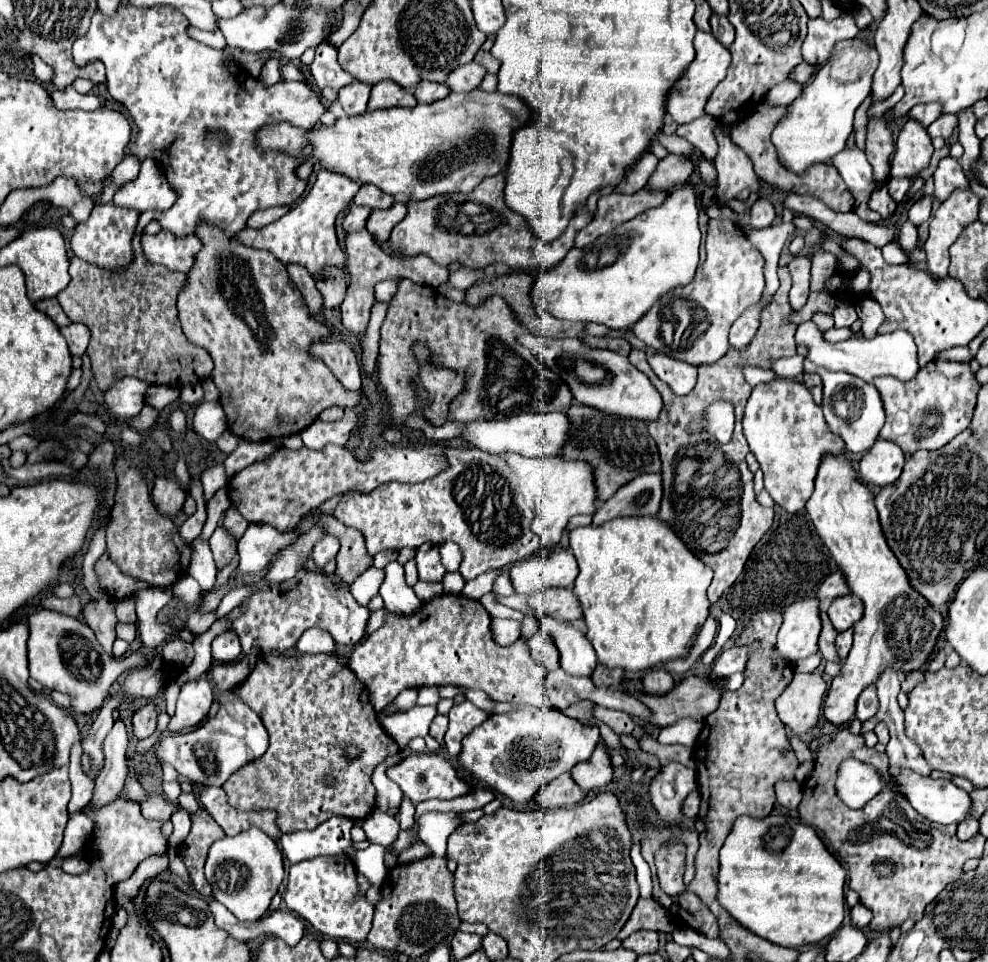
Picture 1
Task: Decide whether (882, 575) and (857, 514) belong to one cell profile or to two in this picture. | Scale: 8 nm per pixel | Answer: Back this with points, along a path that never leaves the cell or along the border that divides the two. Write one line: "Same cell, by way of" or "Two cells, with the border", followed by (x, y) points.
Same cell, by way of (876, 562)

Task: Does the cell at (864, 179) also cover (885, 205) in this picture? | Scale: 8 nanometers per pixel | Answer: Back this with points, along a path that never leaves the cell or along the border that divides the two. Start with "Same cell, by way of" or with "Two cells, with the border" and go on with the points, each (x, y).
Two cells, with the border (877, 184), (876, 190), (872, 193), (872, 196), (869, 196), (868, 205), (870, 209), (880, 213), (882, 221)

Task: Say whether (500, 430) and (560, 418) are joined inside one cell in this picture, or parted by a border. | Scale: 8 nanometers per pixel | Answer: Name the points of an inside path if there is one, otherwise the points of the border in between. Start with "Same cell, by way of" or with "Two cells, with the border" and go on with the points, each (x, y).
Same cell, by way of (530, 421)

